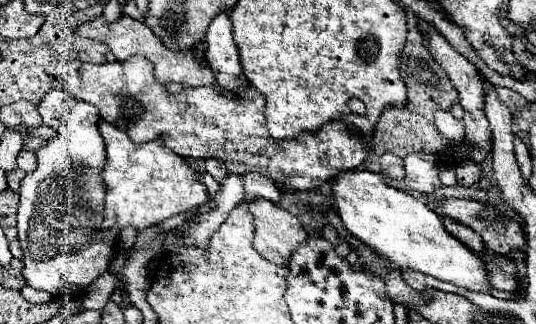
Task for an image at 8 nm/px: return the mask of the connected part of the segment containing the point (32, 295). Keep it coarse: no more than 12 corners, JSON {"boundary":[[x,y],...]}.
{"boundary":[[25,285],[20,292],[33,304],[46,303],[49,293]]}

